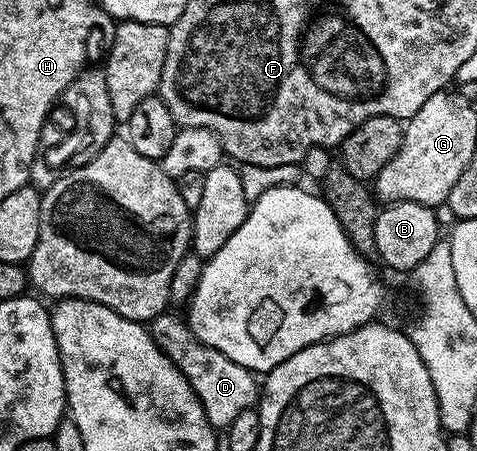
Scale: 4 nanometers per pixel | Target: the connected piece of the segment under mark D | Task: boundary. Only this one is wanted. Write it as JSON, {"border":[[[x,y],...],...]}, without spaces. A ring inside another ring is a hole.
{"border":[[[167,311],[156,315],[148,322],[148,328],[156,347],[184,375],[198,402],[204,407],[206,417],[214,426],[215,430],[225,430],[226,426],[240,415],[240,411],[253,409],[260,401],[260,381],[250,370],[240,367],[240,363],[232,363],[228,355],[208,347],[190,329],[185,320],[173,317],[173,312]]]}

